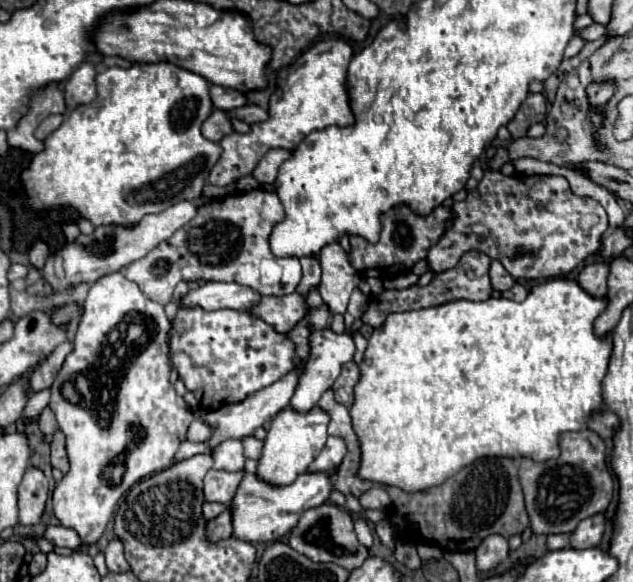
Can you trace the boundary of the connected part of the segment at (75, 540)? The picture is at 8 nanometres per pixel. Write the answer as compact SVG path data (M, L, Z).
M48 525L44 531L44 539L48 539L56 547L68 547L68 549L80 547L80 537L76 535L76 531L66 529L62 525Z

